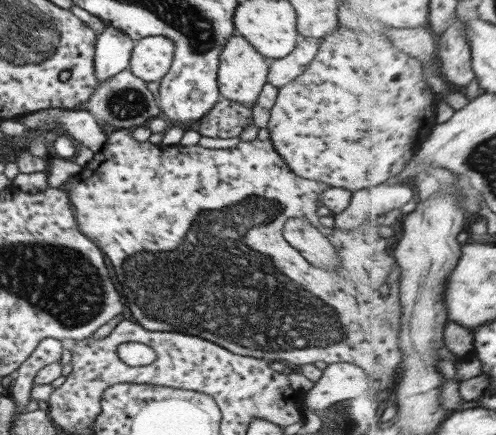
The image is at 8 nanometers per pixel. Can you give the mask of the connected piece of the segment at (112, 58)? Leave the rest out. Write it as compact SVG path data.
M106 25L95 44L95 75L100 81L108 80L129 68L135 41L125 32Z

